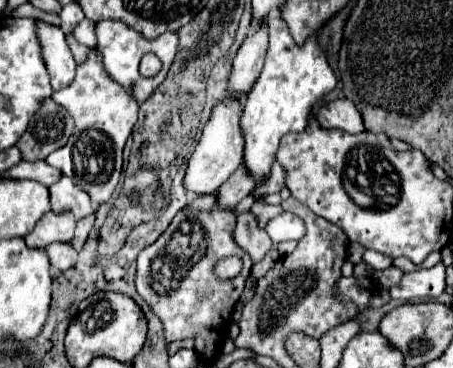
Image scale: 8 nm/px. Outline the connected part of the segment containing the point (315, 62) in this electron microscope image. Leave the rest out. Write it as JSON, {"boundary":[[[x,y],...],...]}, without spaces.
{"boundary":[[[272,17],[268,21],[268,53],[264,69],[254,83],[252,91],[246,95],[244,115],[242,115],[242,137],[244,137],[244,165],[256,185],[264,183],[276,163],[276,151],[280,139],[288,133],[302,133],[308,125],[308,115],[316,99],[330,93],[336,87],[336,75],[330,69],[324,53],[318,47],[316,37],[310,37],[304,45],[296,45],[288,33],[282,17]]]}

